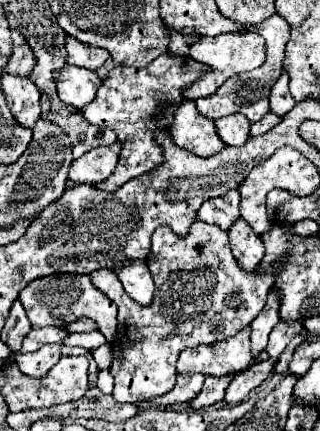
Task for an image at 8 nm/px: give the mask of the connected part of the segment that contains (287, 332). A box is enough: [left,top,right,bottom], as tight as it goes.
[267,321,303,359]

